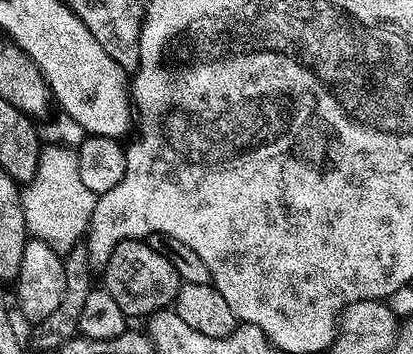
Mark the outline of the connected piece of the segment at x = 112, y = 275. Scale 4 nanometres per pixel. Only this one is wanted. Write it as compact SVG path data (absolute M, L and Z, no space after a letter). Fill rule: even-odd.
M125 239L112 249L105 267L101 268L101 282L116 300L116 305L127 317L149 317L157 311L165 311L173 304L176 293L182 288L182 278L172 269L172 261L166 255L156 253L141 239Z

